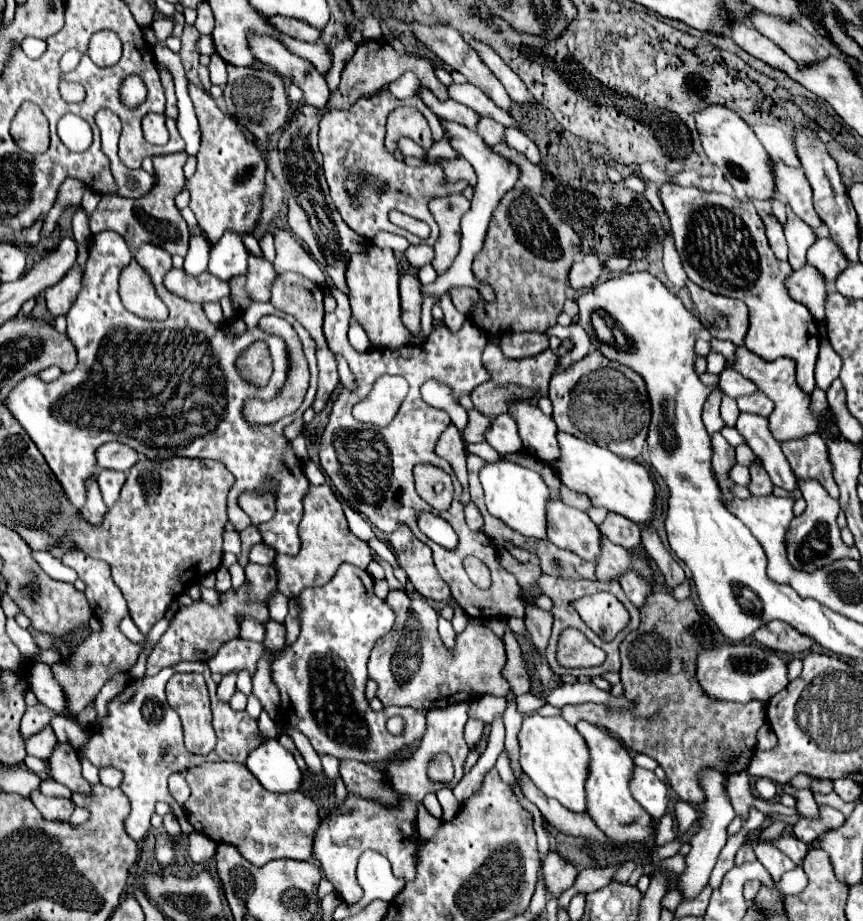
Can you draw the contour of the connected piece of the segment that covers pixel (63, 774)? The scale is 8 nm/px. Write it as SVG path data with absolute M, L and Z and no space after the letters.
M57 744L47 758L47 766L51 768L51 778L67 786L71 792L87 792L87 788L91 788L89 782L81 776L77 752L69 744Z

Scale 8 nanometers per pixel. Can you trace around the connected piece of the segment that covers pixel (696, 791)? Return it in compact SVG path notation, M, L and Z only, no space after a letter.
M651 592L651 596L647 596L641 606L639 628L631 632L627 636L627 642L621 642L619 646L623 696L635 704L631 714L641 720L625 720L625 712L609 710L603 704L581 704L581 706L563 708L561 716L571 726L575 726L579 720L601 726L611 734L615 734L629 750L651 756L665 770L667 782L675 790L675 794L681 800L699 806L703 802L703 790L695 780L697 772L703 768L715 768L725 774L735 774L745 770L755 752L757 730L765 724L765 702L761 700L751 700L745 704L717 702L717 700L707 700L707 696L699 692L699 684L695 680L695 656L701 648L711 648L711 646L713 646L711 630L695 610L691 598L687 598L685 602L675 602L675 598L667 592Z

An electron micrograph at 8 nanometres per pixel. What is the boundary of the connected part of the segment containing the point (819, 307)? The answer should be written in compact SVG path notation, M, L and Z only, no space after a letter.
M809 264L791 272L785 280L785 286L789 288L787 292L793 296L793 300L799 300L799 302L803 302L803 306L809 306L809 312L813 312L813 320L817 320L817 322L823 320L827 284L823 284L823 280L819 280L817 272L813 268L809 268Z

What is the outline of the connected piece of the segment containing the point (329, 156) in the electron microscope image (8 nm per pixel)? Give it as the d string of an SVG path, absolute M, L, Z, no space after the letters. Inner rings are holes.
M387 88L381 92L359 98L349 110L329 110L321 118L319 130L319 150L323 154L323 170L329 184L329 194L333 198L335 208L339 210L343 222L361 236L373 238L379 230L391 232L391 222L387 214L391 210L405 212L417 220L423 220L431 226L431 234L427 240L407 238L411 244L429 244L433 246L437 240L437 222L427 212L427 192L463 192L467 188L465 180L447 182L445 172L439 164L423 164L419 168L401 164L387 148L385 148L385 122L391 110L399 106L417 108L431 126L433 142L443 138L443 128L439 118L423 104L421 98L395 98ZM351 198L359 200L359 206L353 206Z

